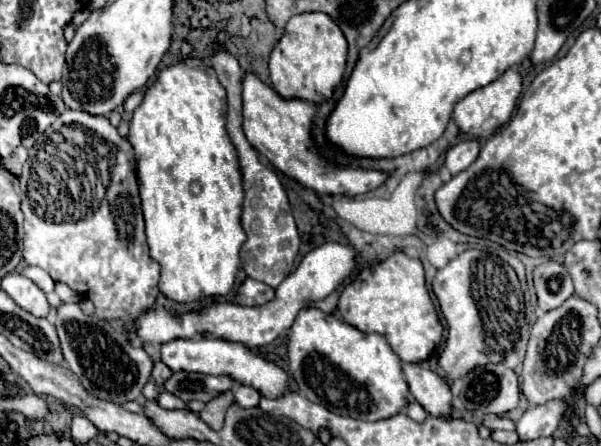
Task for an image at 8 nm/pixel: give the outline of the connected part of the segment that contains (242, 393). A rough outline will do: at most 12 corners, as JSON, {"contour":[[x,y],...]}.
{"contour":[[238,384],[234,398],[242,408],[258,406],[262,394]]}

